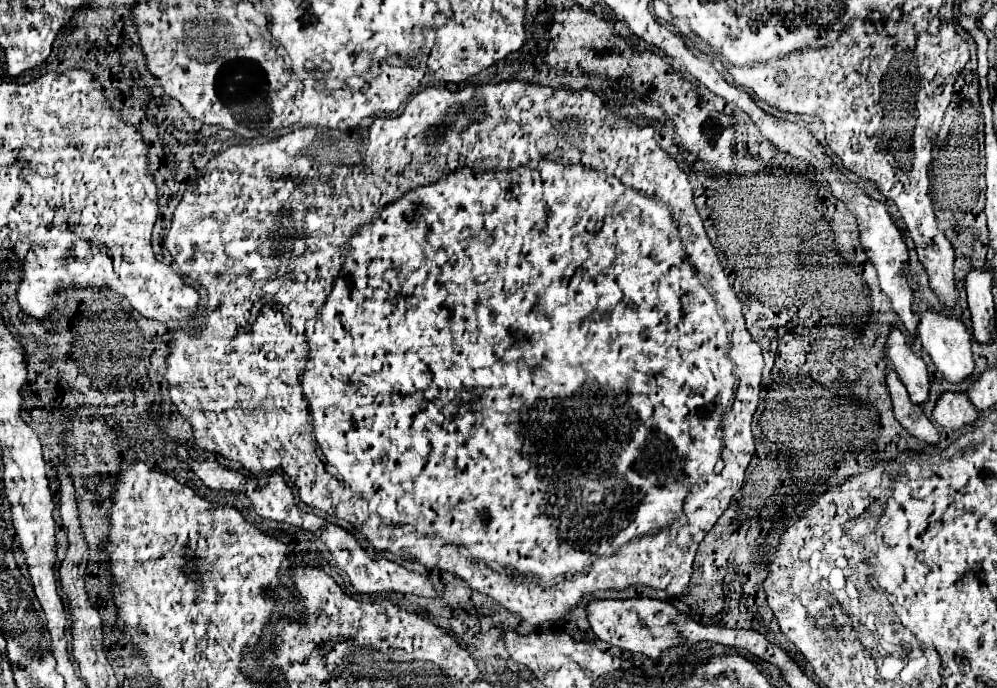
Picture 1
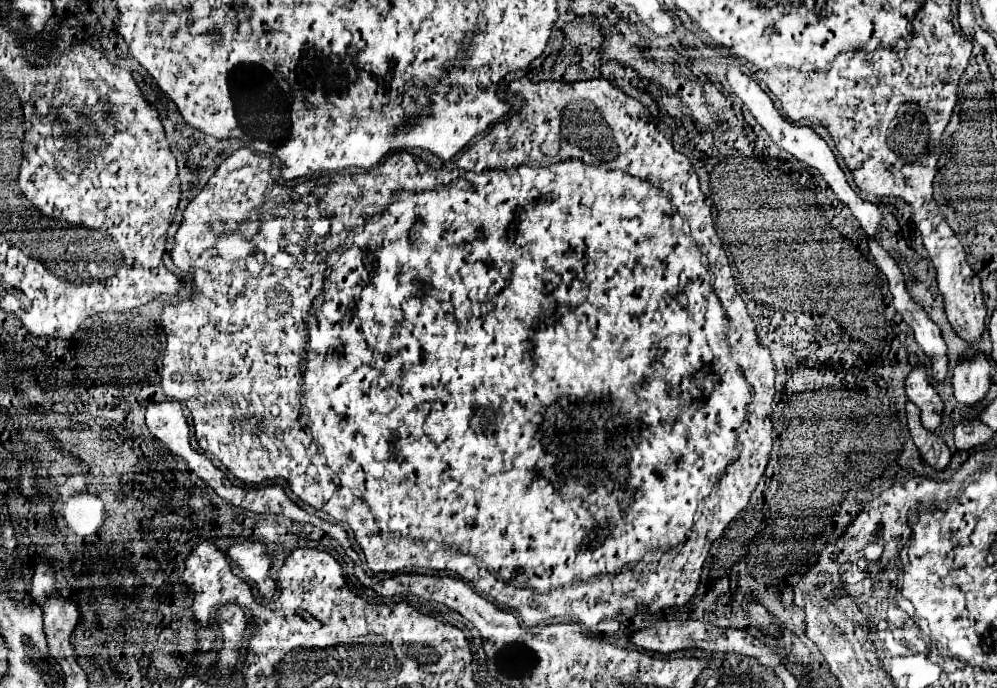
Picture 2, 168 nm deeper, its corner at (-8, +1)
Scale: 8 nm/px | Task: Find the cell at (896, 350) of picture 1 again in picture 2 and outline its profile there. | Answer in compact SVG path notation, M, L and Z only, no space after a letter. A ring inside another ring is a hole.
M914 367L912 373L906 379L906 395L908 401L912 401L920 411L922 411L922 425L930 431L936 433L936 429L942 425L942 411L944 403L934 391L934 387L926 379L926 369L924 367Z

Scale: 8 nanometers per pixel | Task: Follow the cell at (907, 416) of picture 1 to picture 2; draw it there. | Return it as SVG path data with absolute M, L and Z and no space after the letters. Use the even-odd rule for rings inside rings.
M908 403L906 405L906 413L908 413L908 429L910 429L914 445L920 451L920 457L934 471L944 471L948 467L948 463L950 463L950 449L944 445L944 441L940 439L940 435L928 433L922 427L918 407L914 407L912 403Z

